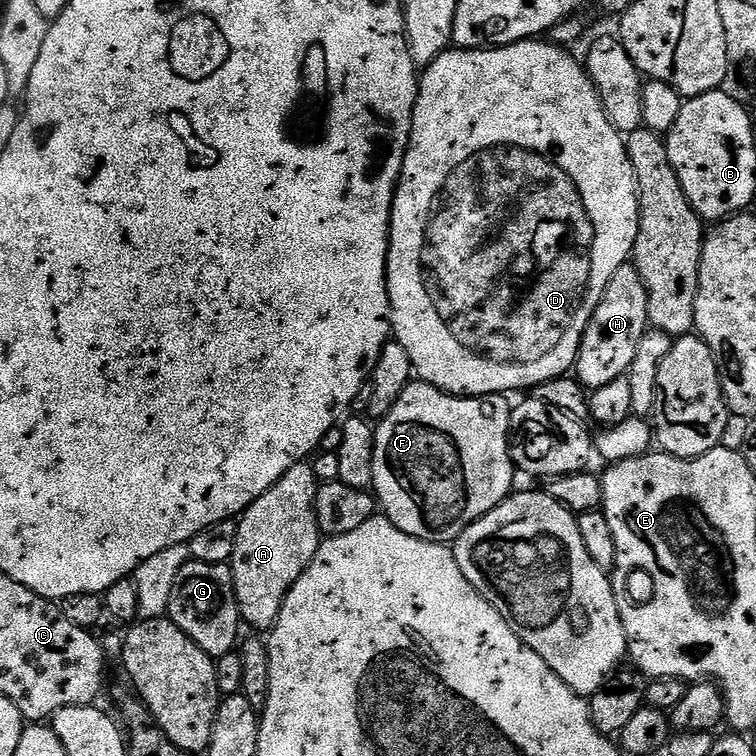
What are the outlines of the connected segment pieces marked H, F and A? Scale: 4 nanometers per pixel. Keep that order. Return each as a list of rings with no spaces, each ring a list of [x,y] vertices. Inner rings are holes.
[[[629,262],[614,273],[614,278],[610,278],[604,296],[586,326],[576,359],[575,379],[588,390],[621,379],[634,362],[634,350],[638,350],[638,342],[649,327],[646,286],[635,263]]]
[[[423,382],[410,383],[406,386],[406,390],[402,390],[402,398],[398,398],[398,402],[394,402],[394,406],[388,411],[387,416],[383,417],[375,425],[376,441],[374,442],[374,478],[372,479],[372,488],[383,515],[387,516],[390,523],[398,526],[398,530],[402,530],[414,538],[422,538],[435,544],[451,545],[475,520],[482,518],[490,510],[494,510],[510,495],[514,488],[512,479],[518,476],[518,472],[513,465],[510,451],[513,405],[511,403],[508,404],[508,400],[509,397],[504,394],[499,396],[481,396],[479,398],[474,396],[452,396],[449,392],[443,392],[432,384]]]
[[[311,463],[295,464],[266,494],[262,494],[254,503],[241,512],[238,517],[238,542],[234,546],[231,558],[234,590],[240,607],[240,619],[252,628],[270,630],[276,624],[278,614],[284,605],[286,594],[302,578],[302,574],[310,566],[314,554],[320,549],[320,527],[316,521],[316,489],[318,481]]]

